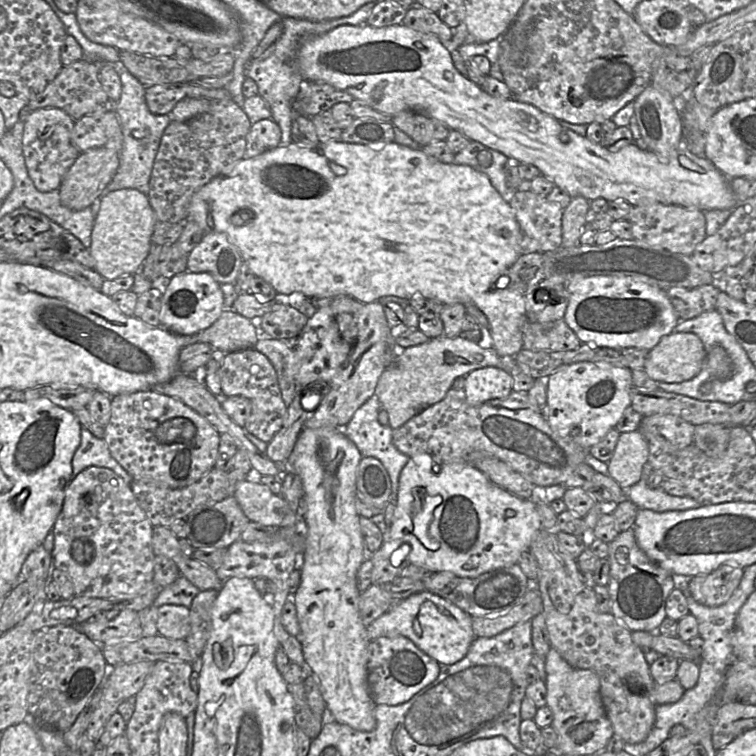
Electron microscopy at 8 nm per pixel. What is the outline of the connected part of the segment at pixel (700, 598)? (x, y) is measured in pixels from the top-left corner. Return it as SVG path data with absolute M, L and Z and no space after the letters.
M725 564L706 575L691 577L687 591L699 604L716 607L726 603L743 577L744 568Z

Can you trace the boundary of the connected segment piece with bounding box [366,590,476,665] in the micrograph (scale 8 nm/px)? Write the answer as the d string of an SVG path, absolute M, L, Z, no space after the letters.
M426 590L395 601L387 612L366 628L369 641L379 637L404 636L440 665L451 665L465 657L476 639L472 617L443 597Z

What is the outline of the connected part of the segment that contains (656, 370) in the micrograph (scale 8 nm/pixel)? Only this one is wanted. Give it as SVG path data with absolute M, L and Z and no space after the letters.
M674 331L648 351L643 369L657 382L683 382L699 374L706 356L704 345L696 334Z

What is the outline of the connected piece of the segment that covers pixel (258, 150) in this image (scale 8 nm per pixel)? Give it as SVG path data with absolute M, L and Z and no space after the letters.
M272 118L252 124L247 137L245 157L254 158L281 144L281 129Z

